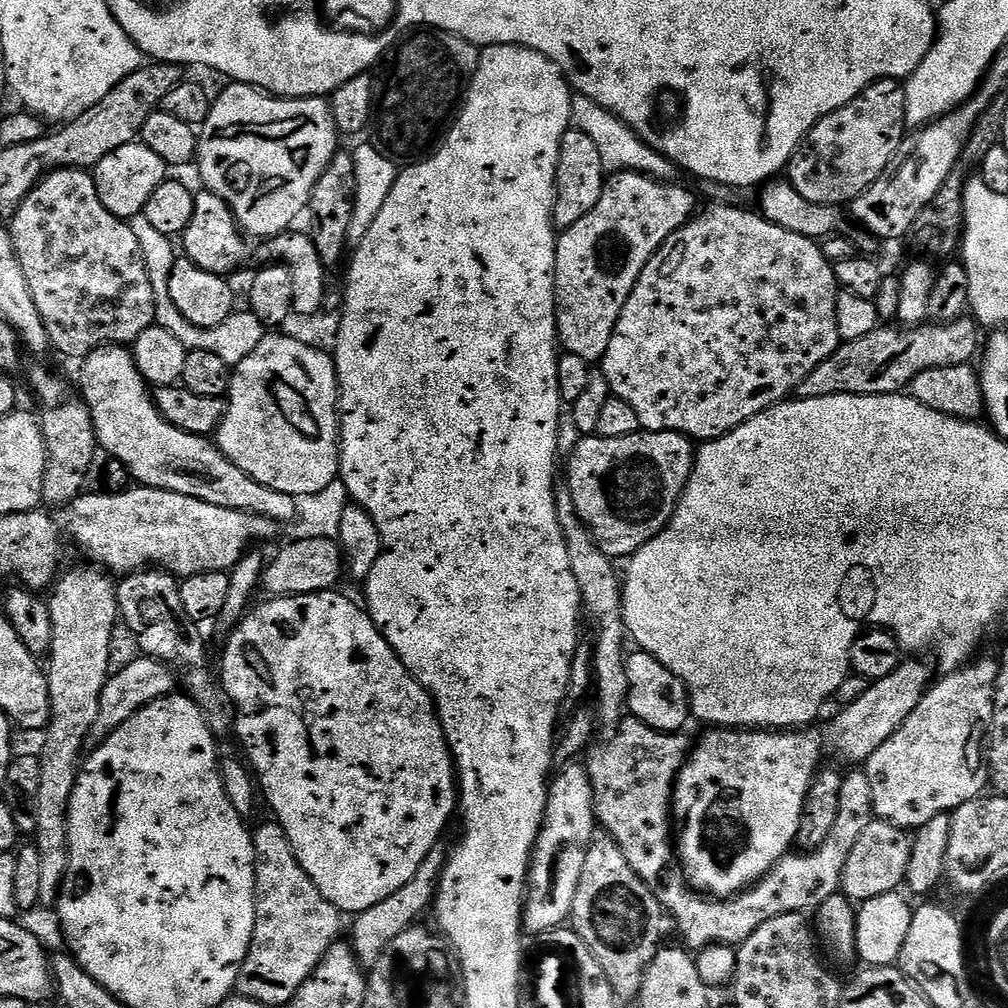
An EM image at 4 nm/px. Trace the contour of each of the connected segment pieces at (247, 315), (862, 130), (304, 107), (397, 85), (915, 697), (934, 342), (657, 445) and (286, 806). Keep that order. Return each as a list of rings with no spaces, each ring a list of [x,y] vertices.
[[[138,215],[130,221],[134,230],[134,238],[138,238],[138,246],[142,246],[142,258],[146,262],[146,274],[150,274],[150,286],[154,286],[154,302],[156,303],[156,324],[159,327],[170,330],[178,342],[189,350],[210,350],[222,358],[230,366],[238,365],[242,358],[247,358],[249,354],[254,354],[254,349],[258,342],[266,334],[265,326],[254,318],[254,314],[247,310],[237,310],[232,317],[222,326],[217,328],[199,328],[194,326],[194,322],[186,322],[182,314],[178,314],[178,306],[174,306],[173,299],[170,298],[170,274],[174,274],[174,262],[178,259],[178,248],[174,245],[173,237],[161,234],[160,231],[144,215]]]
[[[878,80],[849,104],[826,114],[808,131],[806,139],[786,165],[786,178],[806,198],[815,204],[851,205],[886,170],[890,158],[898,150],[906,135],[906,94],[901,81]]]
[[[239,82],[227,86],[220,97],[213,99],[210,114],[199,129],[195,167],[200,167],[203,187],[227,202],[236,223],[249,237],[282,236],[295,225],[296,216],[305,215],[318,178],[336,157],[338,133],[332,105],[324,98],[277,98]]]
[[[425,27],[388,49],[374,79],[375,147],[401,165],[421,164],[437,148],[464,107],[480,65],[481,49],[453,32]]]
[[[905,659],[894,671],[886,674],[886,678],[869,683],[866,694],[862,694],[858,702],[839,709],[836,721],[828,728],[828,740],[836,747],[838,755],[848,760],[867,761],[868,756],[874,754],[874,750],[878,750],[878,746],[882,746],[882,742],[886,742],[886,738],[906,722],[906,718],[910,718],[914,706],[922,702],[933,679],[933,669],[916,660],[919,659]]]
[[[961,318],[950,322],[949,324],[937,324],[935,322],[925,322],[919,326],[881,326],[873,330],[870,334],[866,334],[866,338],[858,338],[857,340],[849,340],[841,343],[838,350],[834,350],[834,354],[830,354],[830,358],[826,358],[826,362],[822,362],[818,366],[814,366],[814,370],[810,370],[810,374],[806,374],[806,378],[802,381],[798,389],[799,399],[805,400],[806,398],[822,398],[823,396],[833,396],[834,394],[850,394],[851,396],[890,396],[893,394],[900,394],[911,385],[912,380],[918,374],[922,374],[922,370],[938,370],[938,366],[962,366],[963,364],[972,364],[977,359],[978,353],[982,348],[982,340],[980,344],[980,336],[976,333],[978,324],[975,319]]]
[[[641,430],[634,434],[626,434],[626,438],[602,438],[593,434],[577,439],[577,441],[576,449],[573,450],[572,457],[568,460],[568,478],[566,478],[566,484],[574,496],[574,503],[578,508],[578,514],[581,516],[582,522],[592,532],[592,536],[601,551],[611,558],[618,558],[618,556],[630,558],[639,548],[646,546],[646,542],[653,540],[672,521],[672,515],[676,513],[676,507],[678,507],[680,500],[684,496],[684,487],[688,484],[692,467],[696,461],[697,445],[681,432],[650,432],[647,430]]]
[[[340,590],[315,592],[305,596],[277,596],[265,599],[265,604],[257,603],[237,624],[232,635],[227,637],[224,648],[224,665],[219,675],[222,687],[228,692],[236,710],[235,735],[240,735],[244,748],[248,751],[247,763],[262,789],[262,796],[268,799],[272,807],[275,823],[286,830],[286,838],[306,874],[318,886],[322,898],[330,902],[341,914],[355,914],[362,910],[370,910],[382,902],[382,898],[390,898],[394,890],[402,890],[414,874],[422,866],[427,856],[433,855],[436,843],[444,832],[452,812],[458,808],[458,769],[448,745],[448,737],[440,725],[440,717],[436,714],[436,706],[428,692],[420,685],[420,681],[406,670],[406,666],[396,657],[395,650],[386,642],[386,638],[378,630],[371,616],[363,607],[360,608]]]

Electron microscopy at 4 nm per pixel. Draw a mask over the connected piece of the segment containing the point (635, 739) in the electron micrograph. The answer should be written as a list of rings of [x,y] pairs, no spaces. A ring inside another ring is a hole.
[[[624,718],[616,724],[612,737],[605,744],[597,743],[587,753],[586,767],[590,774],[590,786],[594,790],[594,810],[599,827],[616,843],[618,850],[626,857],[626,862],[646,882],[646,886],[658,898],[660,907],[664,909],[667,919],[676,923],[685,945],[692,950],[701,950],[711,944],[739,946],[758,930],[758,926],[770,922],[770,918],[778,918],[791,912],[807,913],[816,910],[832,895],[840,892],[840,883],[844,871],[848,869],[850,850],[854,850],[854,842],[862,838],[862,830],[870,826],[874,818],[874,793],[870,790],[870,778],[863,770],[847,773],[840,787],[840,805],[838,819],[834,821],[834,830],[822,842],[822,846],[801,851],[801,856],[789,854],[772,867],[771,872],[752,885],[746,892],[731,898],[709,898],[705,893],[696,891],[684,878],[680,869],[678,848],[674,843],[674,813],[672,811],[672,792],[676,789],[676,779],[684,769],[690,755],[690,740],[684,737],[683,731],[659,732],[646,726],[641,720]]]

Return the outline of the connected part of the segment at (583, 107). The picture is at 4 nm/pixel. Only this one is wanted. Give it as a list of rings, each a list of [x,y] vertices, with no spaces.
[[[580,93],[572,97],[570,126],[575,131],[587,134],[593,139],[594,146],[597,147],[598,154],[601,155],[603,170],[606,174],[623,171],[638,172],[664,183],[675,183],[679,179],[680,170],[667,156],[654,151],[616,115],[606,111],[604,107],[598,106],[592,99],[588,99]]]

